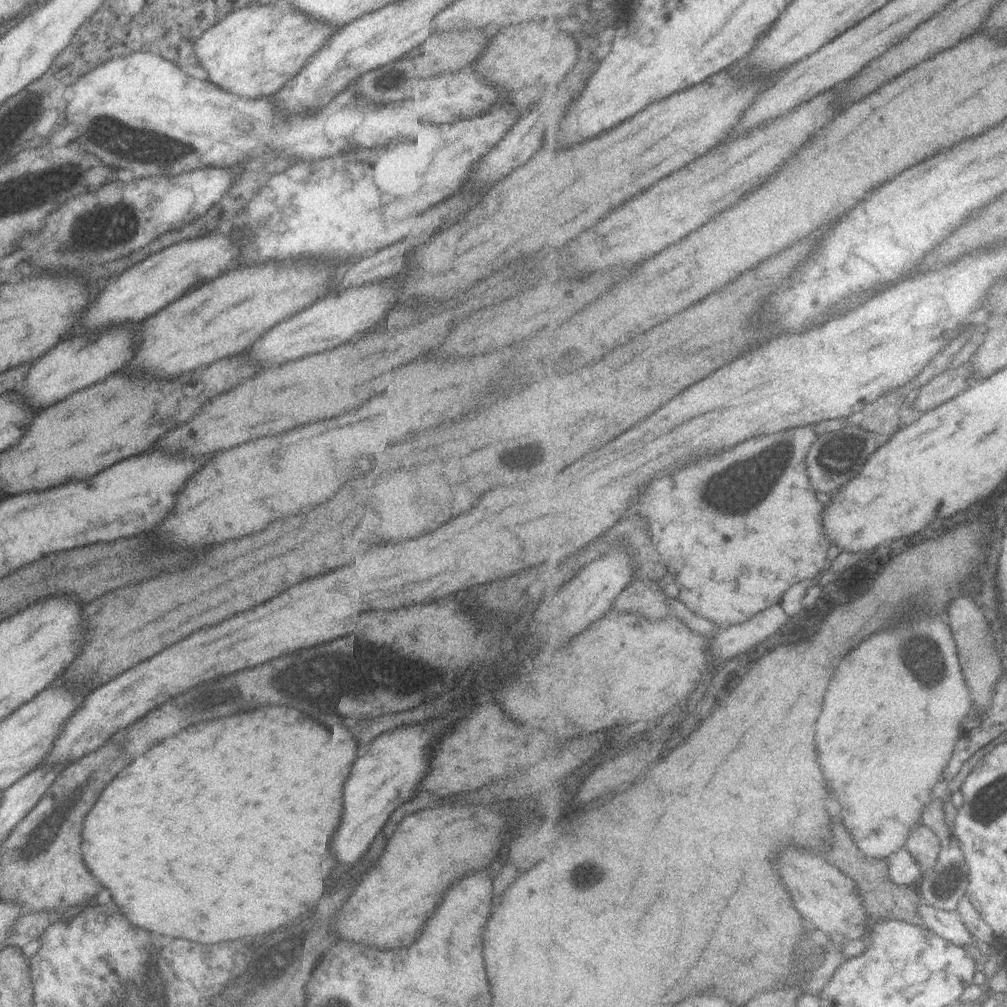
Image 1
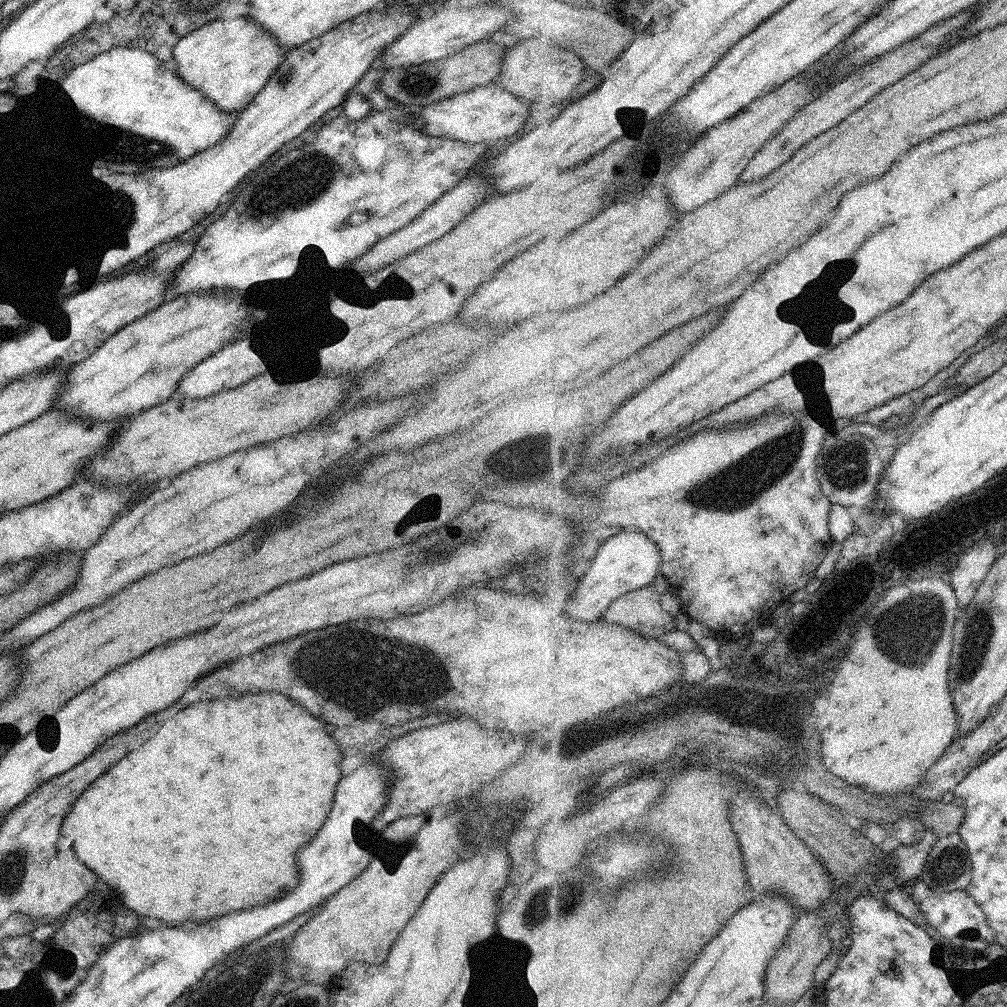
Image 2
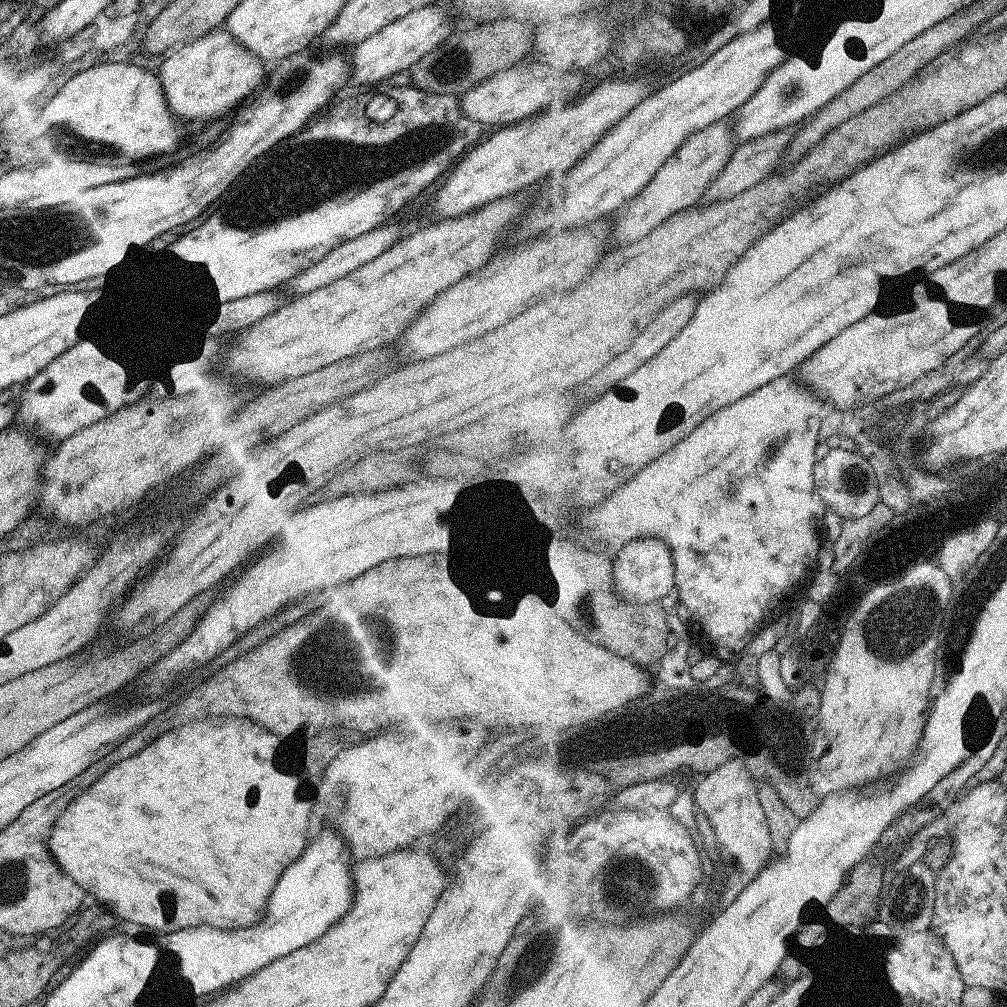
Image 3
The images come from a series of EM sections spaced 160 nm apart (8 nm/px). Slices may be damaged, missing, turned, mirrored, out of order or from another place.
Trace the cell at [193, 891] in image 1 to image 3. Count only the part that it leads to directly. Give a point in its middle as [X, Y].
[183, 831]

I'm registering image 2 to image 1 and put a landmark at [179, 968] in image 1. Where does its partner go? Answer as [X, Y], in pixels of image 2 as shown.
[186, 950]

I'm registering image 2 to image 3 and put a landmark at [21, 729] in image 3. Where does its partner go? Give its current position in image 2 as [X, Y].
[21, 711]

